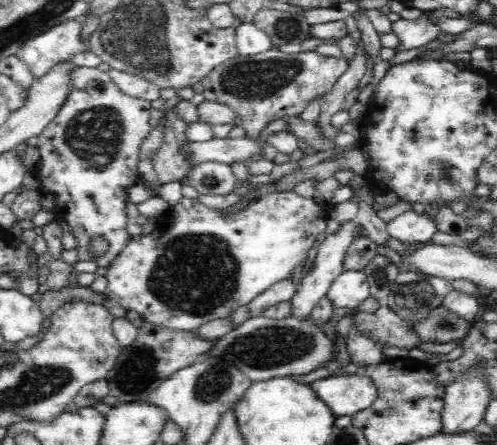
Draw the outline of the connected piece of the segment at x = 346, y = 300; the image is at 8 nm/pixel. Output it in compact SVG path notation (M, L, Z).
M344 270L337 278L333 279L326 292L333 309L356 308L365 302L370 294L367 276L362 270Z

